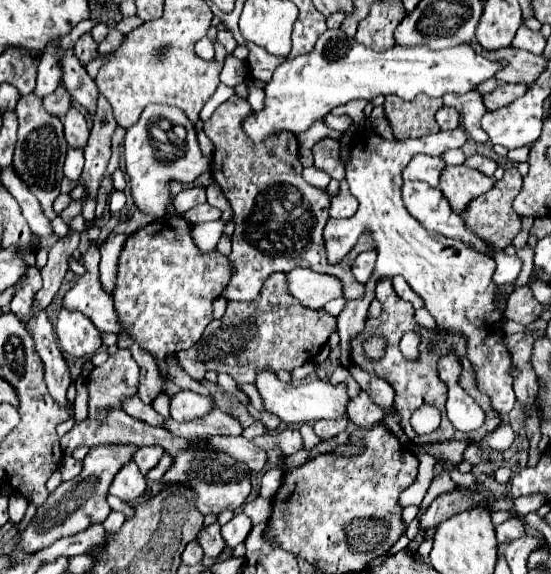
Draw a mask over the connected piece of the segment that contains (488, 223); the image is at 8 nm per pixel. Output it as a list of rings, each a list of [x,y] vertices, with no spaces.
[[[511,167],[505,171],[503,179],[497,181],[497,185],[489,193],[485,193],[483,197],[475,197],[471,201],[471,205],[467,205],[465,213],[461,213],[461,219],[465,221],[465,227],[471,233],[475,233],[477,237],[481,237],[481,241],[485,241],[491,251],[503,251],[507,245],[511,245],[515,235],[521,231],[521,217],[513,211],[511,203],[517,197],[522,183],[523,177],[517,171],[517,167]]]

